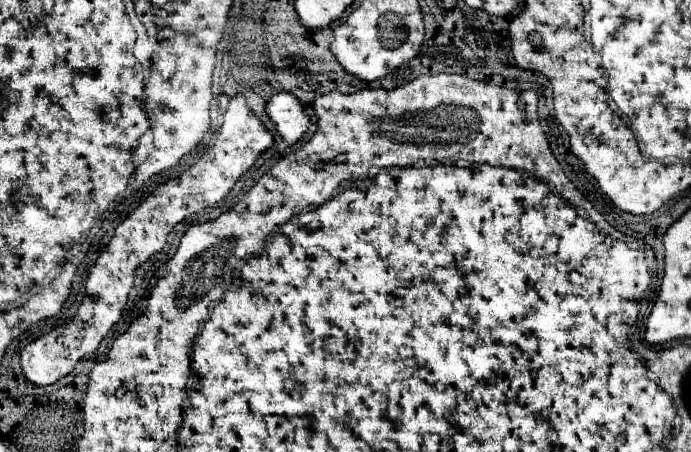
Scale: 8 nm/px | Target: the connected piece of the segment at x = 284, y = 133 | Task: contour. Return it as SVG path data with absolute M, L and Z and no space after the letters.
M291 93L273 95L267 101L265 111L267 111L269 119L273 121L277 133L281 135L281 139L287 145L297 143L309 127L309 117L305 115L303 105Z

